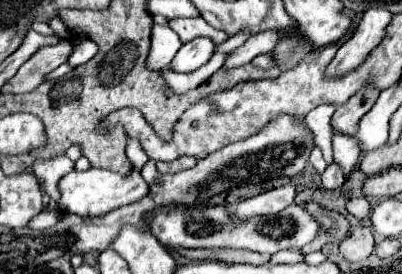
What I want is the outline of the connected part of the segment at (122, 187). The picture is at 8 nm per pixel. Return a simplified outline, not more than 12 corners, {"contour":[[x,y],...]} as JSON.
{"contour":[[73,171],[57,207],[103,215],[147,195],[141,173]]}

